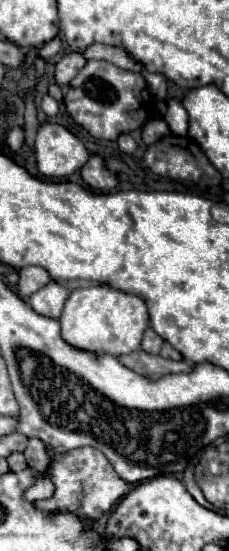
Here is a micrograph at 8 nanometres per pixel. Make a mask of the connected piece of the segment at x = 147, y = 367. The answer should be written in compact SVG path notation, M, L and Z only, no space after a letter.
M143 350L119 356L119 362L141 376L147 376L147 380L159 380L167 374L187 374L193 370L191 364L185 360L179 360L179 362L165 360L161 356L153 356Z

